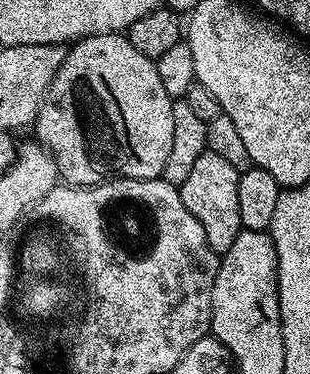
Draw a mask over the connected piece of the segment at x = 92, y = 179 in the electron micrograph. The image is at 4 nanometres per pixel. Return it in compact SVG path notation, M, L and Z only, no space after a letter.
M126 34L87 35L67 47L61 69L53 77L33 124L34 138L55 158L60 180L76 187L89 187L112 177L157 179L173 146L173 100L161 86L155 60L133 49Z

